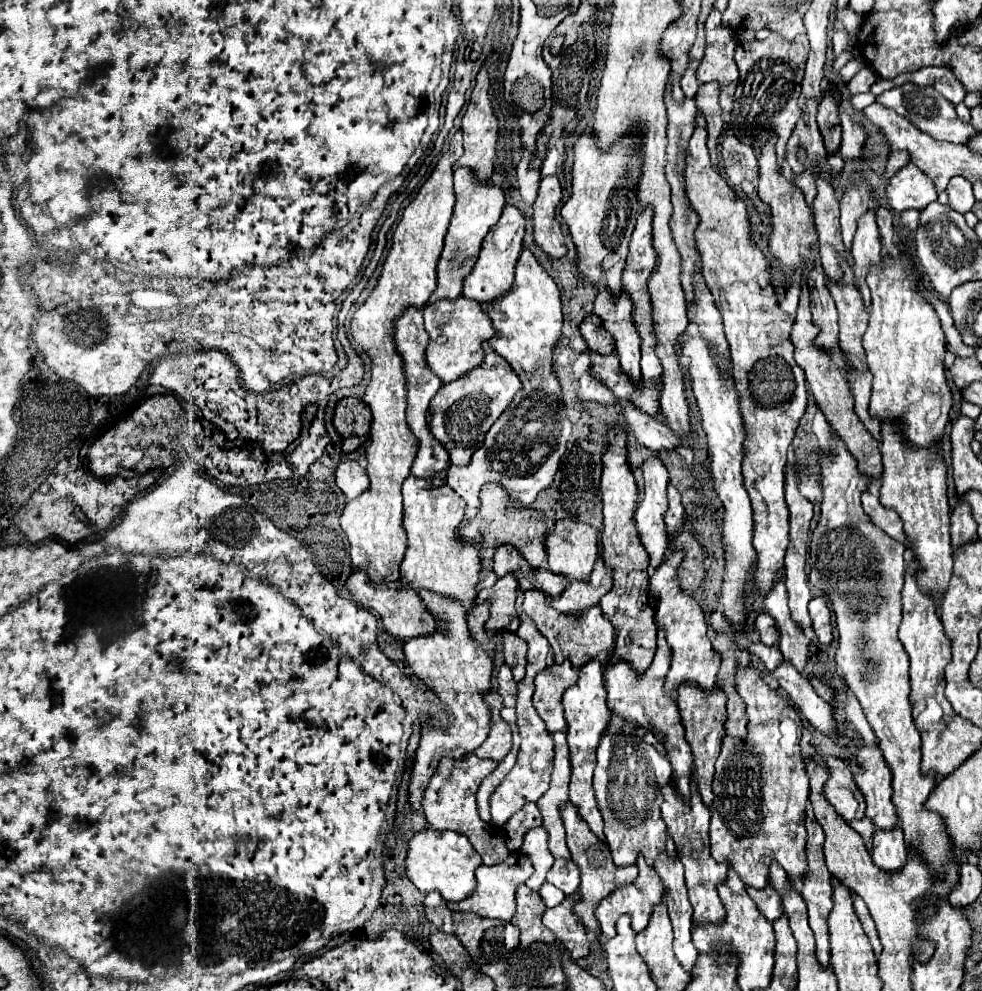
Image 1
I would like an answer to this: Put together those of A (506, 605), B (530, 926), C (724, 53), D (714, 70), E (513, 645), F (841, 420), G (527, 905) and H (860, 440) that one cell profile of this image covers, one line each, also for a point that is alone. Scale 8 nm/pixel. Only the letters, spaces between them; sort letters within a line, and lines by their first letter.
A
B G
C D
E
F H

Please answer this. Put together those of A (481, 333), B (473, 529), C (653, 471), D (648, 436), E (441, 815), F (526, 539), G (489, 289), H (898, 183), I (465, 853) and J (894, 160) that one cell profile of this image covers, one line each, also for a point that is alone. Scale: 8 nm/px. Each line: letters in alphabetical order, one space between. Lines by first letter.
A
B F
C
D
E
G
H
I
J

